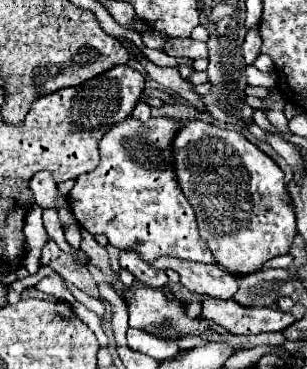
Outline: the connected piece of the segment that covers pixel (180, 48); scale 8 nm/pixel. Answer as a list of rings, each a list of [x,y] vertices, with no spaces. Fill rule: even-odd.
[[[171,39],[171,41],[165,41],[163,51],[167,55],[173,55],[173,57],[187,57],[187,59],[203,57],[203,59],[209,59],[207,43],[193,41],[193,39]]]

